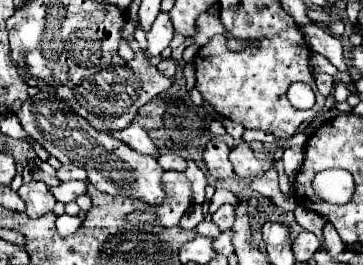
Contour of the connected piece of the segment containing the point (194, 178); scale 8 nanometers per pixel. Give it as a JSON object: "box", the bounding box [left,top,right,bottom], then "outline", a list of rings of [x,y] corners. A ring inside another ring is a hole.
{"box":[185,160,207,204],"outline":[[[185,160],[187,162],[187,178],[193,184],[193,202],[195,204],[202,204],[205,202],[205,188],[207,186],[206,175],[195,166],[193,160]]]}

